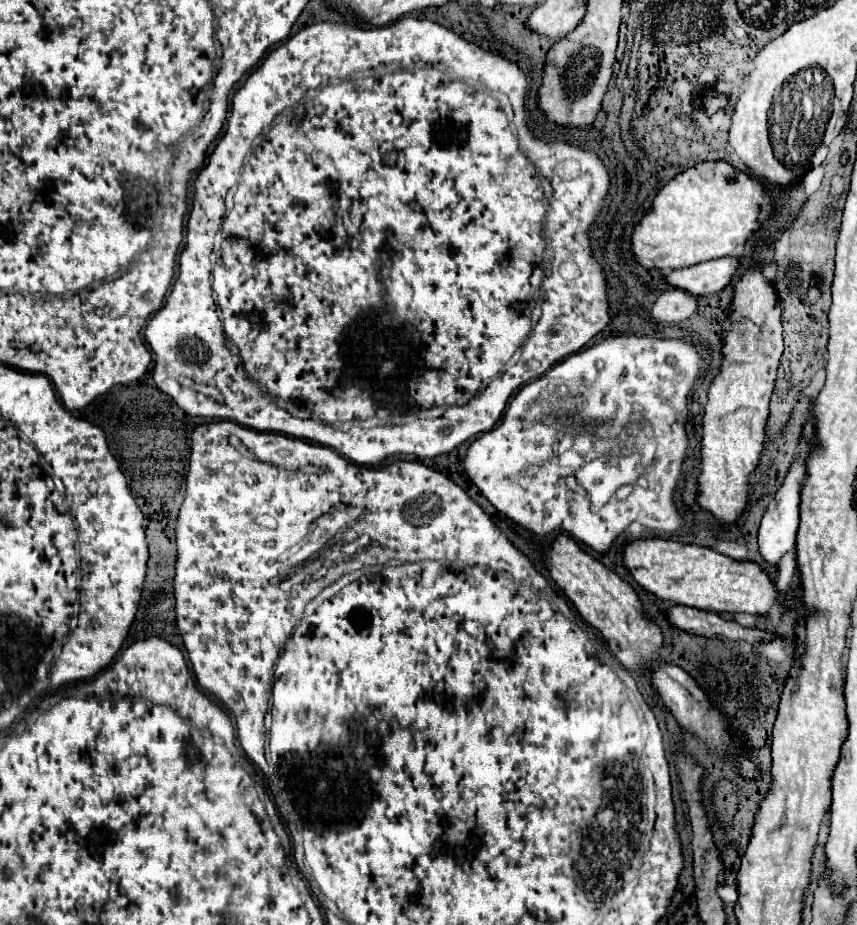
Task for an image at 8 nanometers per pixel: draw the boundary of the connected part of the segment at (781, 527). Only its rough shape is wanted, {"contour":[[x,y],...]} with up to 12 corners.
{"contour":[[804,452],[794,458],[758,530],[760,556],[778,568],[794,550]]}

